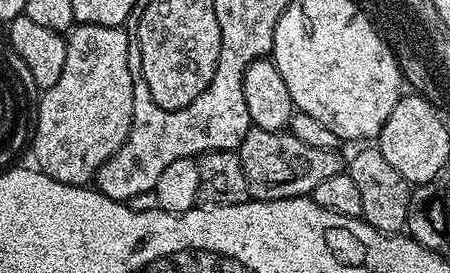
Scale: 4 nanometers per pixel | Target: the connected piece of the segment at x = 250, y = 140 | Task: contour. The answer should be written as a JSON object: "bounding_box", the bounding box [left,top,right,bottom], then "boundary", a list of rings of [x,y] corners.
{"bounding_box":[237,126,345,201],"boundary":[[[252,126],[237,149],[241,169],[245,169],[251,190],[250,198],[255,201],[310,196],[320,181],[326,181],[328,177],[344,170],[345,159],[339,153],[335,149],[317,149],[313,145],[305,145],[305,141],[297,141],[297,137],[293,137],[287,129],[266,131],[257,126]]]}

